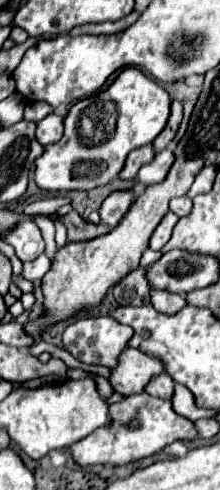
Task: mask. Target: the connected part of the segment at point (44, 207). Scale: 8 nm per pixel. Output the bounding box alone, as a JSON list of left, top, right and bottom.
[25,196,71,216]

